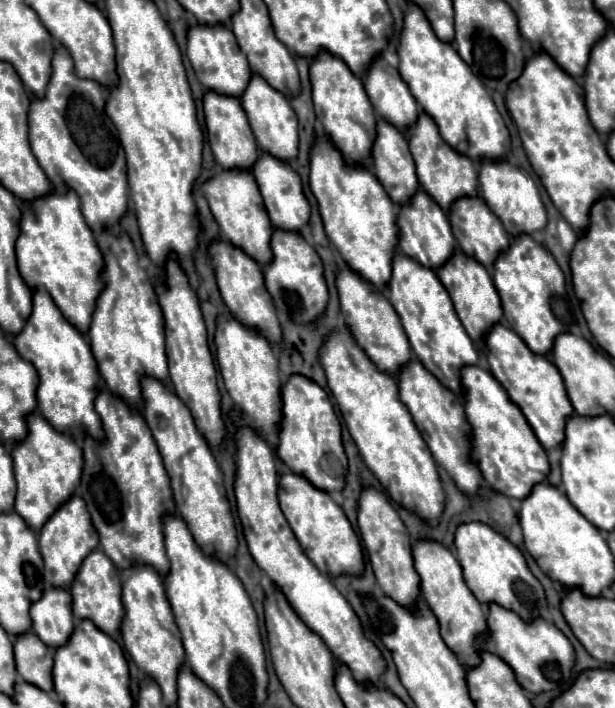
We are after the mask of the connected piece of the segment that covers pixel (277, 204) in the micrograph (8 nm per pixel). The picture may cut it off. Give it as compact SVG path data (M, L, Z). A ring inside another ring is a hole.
M264 151L258 153L258 159L250 169L260 187L264 207L268 211L272 225L286 231L300 231L300 227L306 225L310 219L310 205L302 193L302 183L298 173L290 165L284 165L284 161L276 161L276 157L268 157L268 153Z

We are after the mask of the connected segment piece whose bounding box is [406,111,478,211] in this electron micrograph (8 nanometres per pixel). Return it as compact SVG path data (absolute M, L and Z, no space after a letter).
M420 113L418 119L406 129L408 135L408 145L410 145L410 153L414 157L416 163L416 175L420 181L420 187L444 209L448 211L448 205L452 205L452 201L456 197L464 197L464 195L476 195L478 193L478 175L474 169L474 163L468 161L468 157L460 157L460 153L456 153L456 149L448 149L448 145L444 145L444 139L440 137L440 131L436 129L436 123L432 121L432 117L428 117L428 113Z

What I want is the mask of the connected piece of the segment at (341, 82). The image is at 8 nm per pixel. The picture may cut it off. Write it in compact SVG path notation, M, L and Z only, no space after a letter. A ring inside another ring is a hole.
M320 51L312 57L310 63L310 83L312 83L312 101L316 109L316 117L322 123L330 141L342 151L348 165L368 165L370 149L376 137L376 115L368 95L364 93L362 81L348 69L348 65L332 55L330 51Z

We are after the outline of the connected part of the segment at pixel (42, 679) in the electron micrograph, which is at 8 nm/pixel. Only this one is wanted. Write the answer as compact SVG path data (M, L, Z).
M32 631L16 635L14 661L24 681L44 691L52 691L52 651Z

